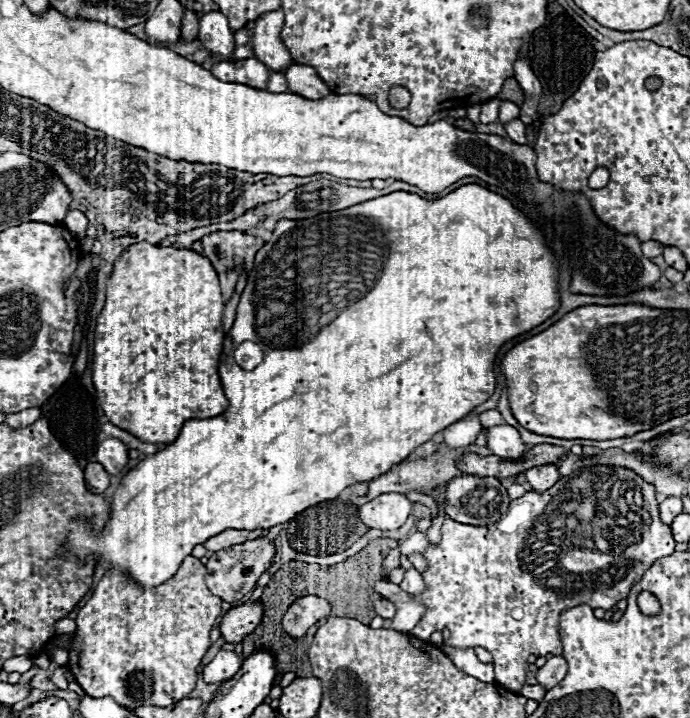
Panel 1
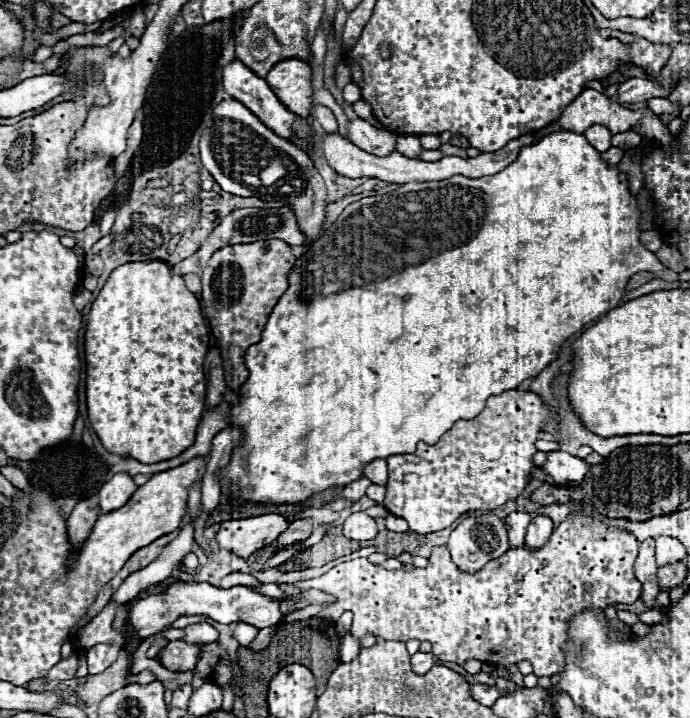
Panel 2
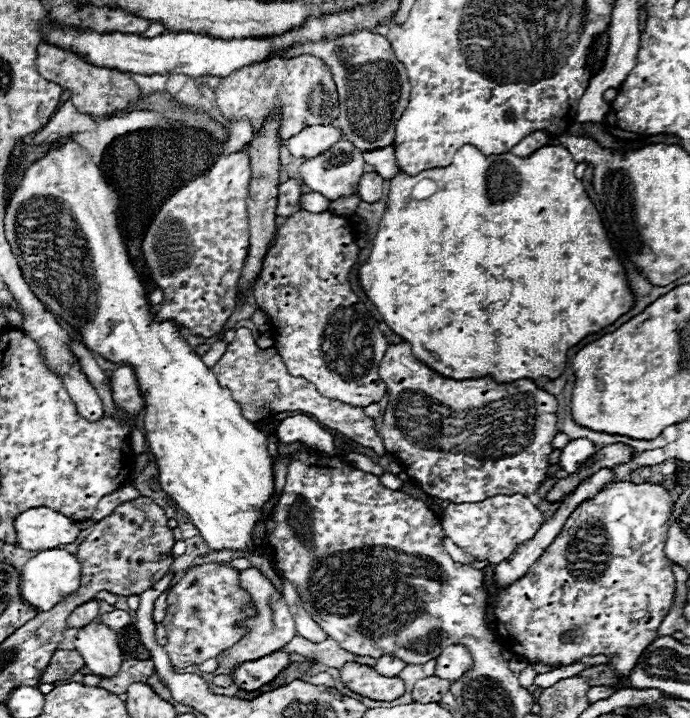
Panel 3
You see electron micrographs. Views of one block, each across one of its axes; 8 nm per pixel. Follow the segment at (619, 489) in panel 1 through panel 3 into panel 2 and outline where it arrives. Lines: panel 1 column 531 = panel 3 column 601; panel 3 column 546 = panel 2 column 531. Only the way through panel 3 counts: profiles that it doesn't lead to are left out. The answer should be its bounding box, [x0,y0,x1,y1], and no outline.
[294,508,642,676]

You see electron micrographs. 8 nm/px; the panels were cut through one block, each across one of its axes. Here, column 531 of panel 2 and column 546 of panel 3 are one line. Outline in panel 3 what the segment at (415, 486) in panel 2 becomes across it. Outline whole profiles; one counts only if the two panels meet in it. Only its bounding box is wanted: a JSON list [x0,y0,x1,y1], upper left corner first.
[380,342,560,504]

